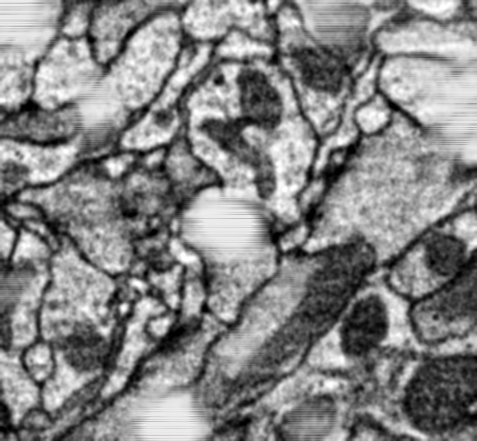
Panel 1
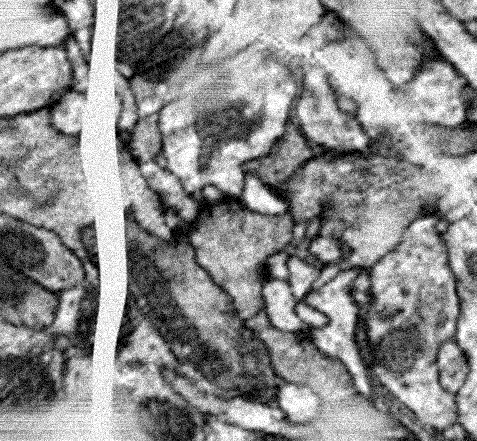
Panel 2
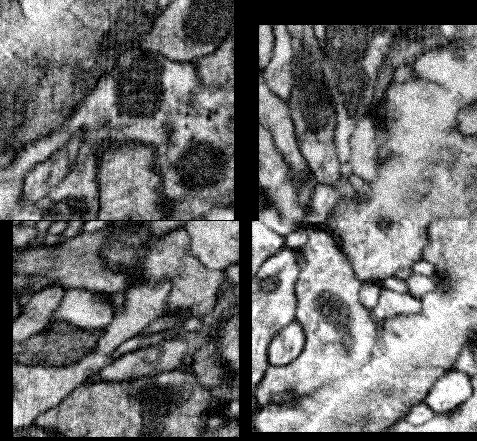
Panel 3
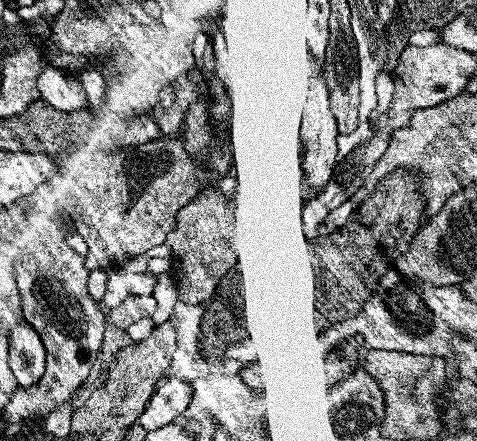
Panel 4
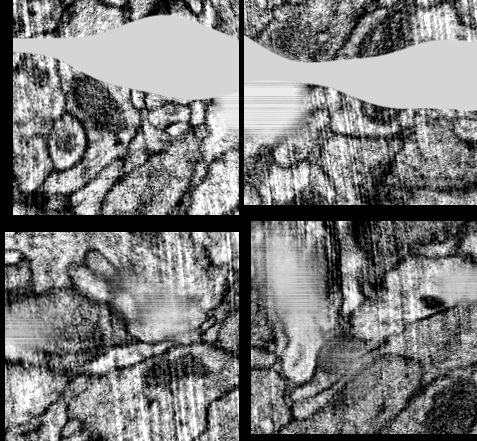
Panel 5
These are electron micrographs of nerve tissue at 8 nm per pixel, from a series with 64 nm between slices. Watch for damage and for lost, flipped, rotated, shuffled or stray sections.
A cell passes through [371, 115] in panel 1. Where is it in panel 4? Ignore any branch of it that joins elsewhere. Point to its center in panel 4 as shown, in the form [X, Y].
[384, 86]

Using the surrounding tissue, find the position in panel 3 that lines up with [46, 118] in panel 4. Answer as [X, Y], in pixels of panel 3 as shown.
[68, 334]

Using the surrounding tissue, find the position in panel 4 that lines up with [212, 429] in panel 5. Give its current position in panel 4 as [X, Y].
[186, 229]

